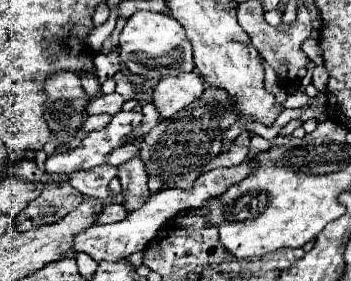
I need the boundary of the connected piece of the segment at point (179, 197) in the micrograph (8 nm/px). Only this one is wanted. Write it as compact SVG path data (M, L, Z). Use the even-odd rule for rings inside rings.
M245 161L245 163L237 165L237 167L227 167L227 169L219 167L219 169L213 169L209 173L203 173L195 181L195 185L193 185L191 191L161 189L159 193L151 195L151 199L147 201L147 205L143 209L129 213L123 221L117 221L117 223L111 223L111 225L91 225L89 229L79 231L73 237L73 251L85 251L95 261L119 261L119 259L125 259L131 253L145 249L147 243L157 235L159 227L165 225L165 221L169 221L171 217L175 217L183 209L197 209L197 207L201 207L205 199L219 197L227 187L231 187L231 185L239 183L243 177L247 177L251 173L251 169L253 167Z

